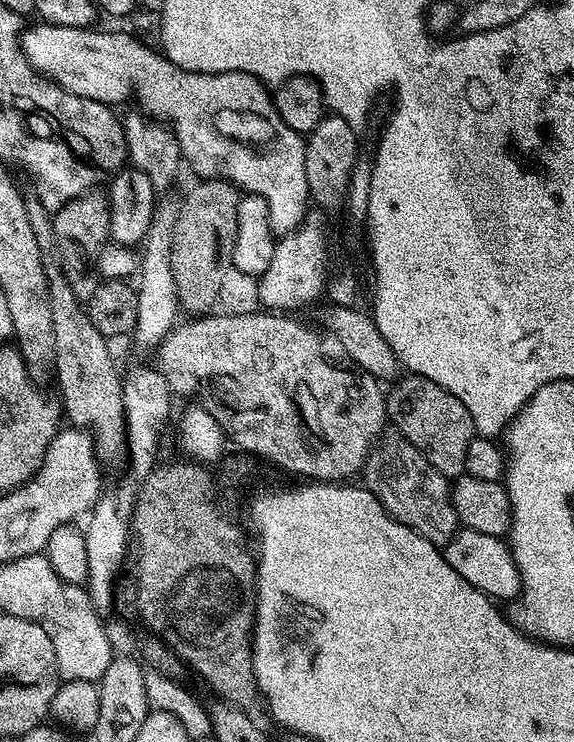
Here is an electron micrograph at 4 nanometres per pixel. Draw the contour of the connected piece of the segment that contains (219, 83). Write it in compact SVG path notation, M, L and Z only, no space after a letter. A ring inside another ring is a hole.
M36 22L32 29L20 38L24 57L42 76L55 84L61 84L66 91L82 98L97 100L109 106L117 106L128 100L136 92L139 107L151 119L166 122L176 135L180 155L197 172L197 177L206 180L229 180L245 193L258 194L270 206L270 226L277 237L290 235L306 220L310 197L306 182L306 143L299 132L290 130L278 114L273 93L263 80L245 72L223 72L222 74L202 74L187 72L172 64L159 51L151 52L146 45L127 36L124 32L96 32L95 27L71 28Z

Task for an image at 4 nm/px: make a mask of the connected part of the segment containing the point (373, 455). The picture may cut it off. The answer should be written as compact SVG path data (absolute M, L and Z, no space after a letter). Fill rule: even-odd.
M384 434L373 443L364 459L363 487L378 498L392 519L422 534L431 544L443 546L458 531L456 507L452 504L449 477L443 476L407 439L399 434Z

